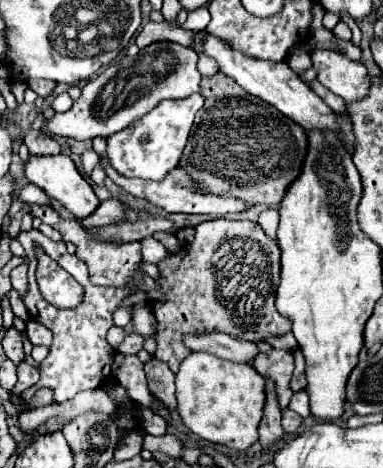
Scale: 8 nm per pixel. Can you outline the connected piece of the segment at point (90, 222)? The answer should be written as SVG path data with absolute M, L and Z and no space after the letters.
M104 200L96 212L92 216L88 216L88 220L82 220L80 224L84 228L98 228L98 226L108 226L108 224L118 224L118 222L124 222L126 216L124 216L124 204L120 200Z

